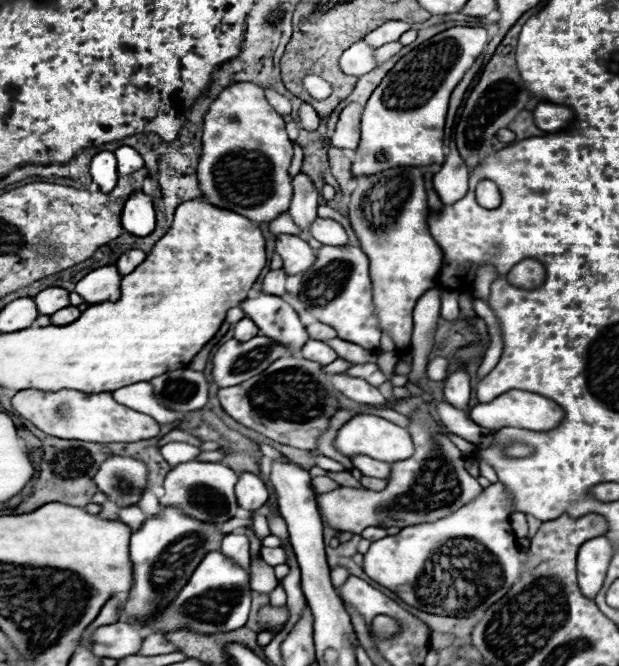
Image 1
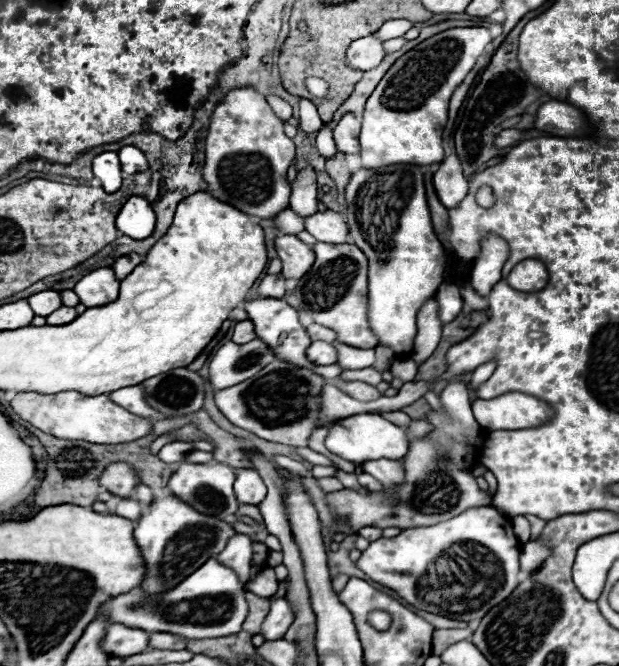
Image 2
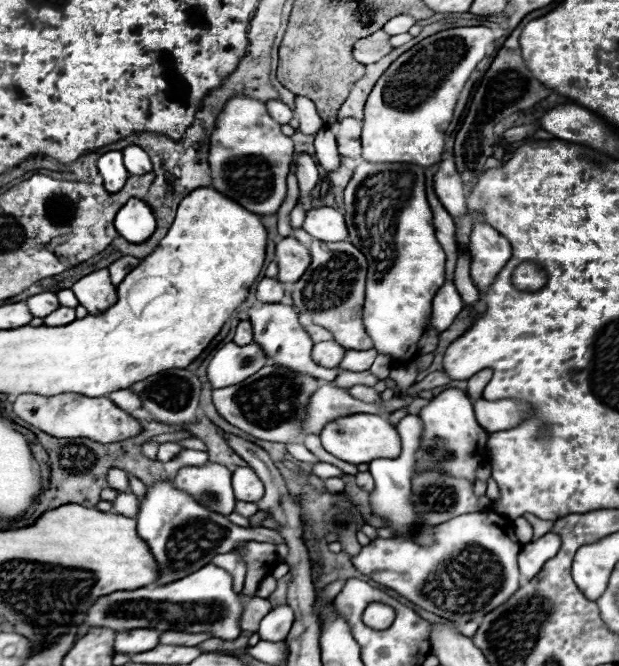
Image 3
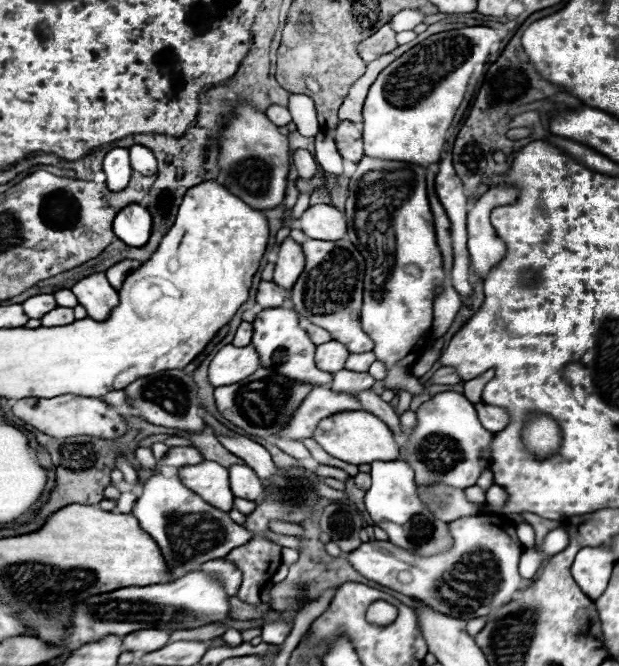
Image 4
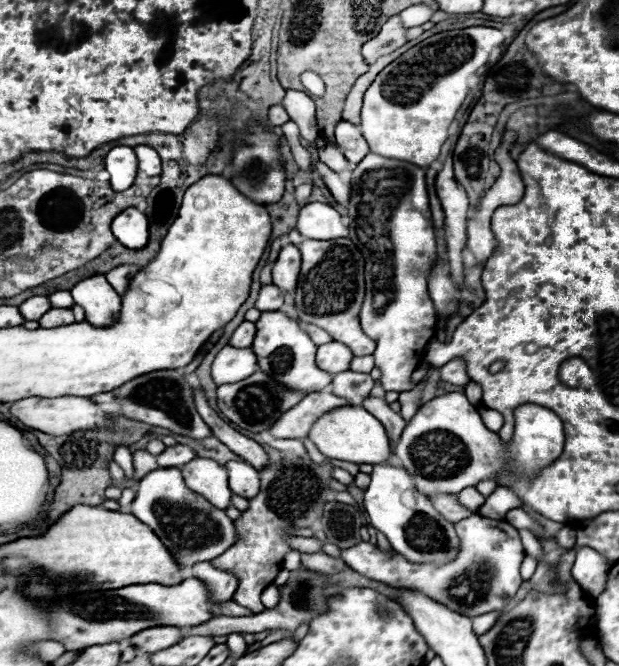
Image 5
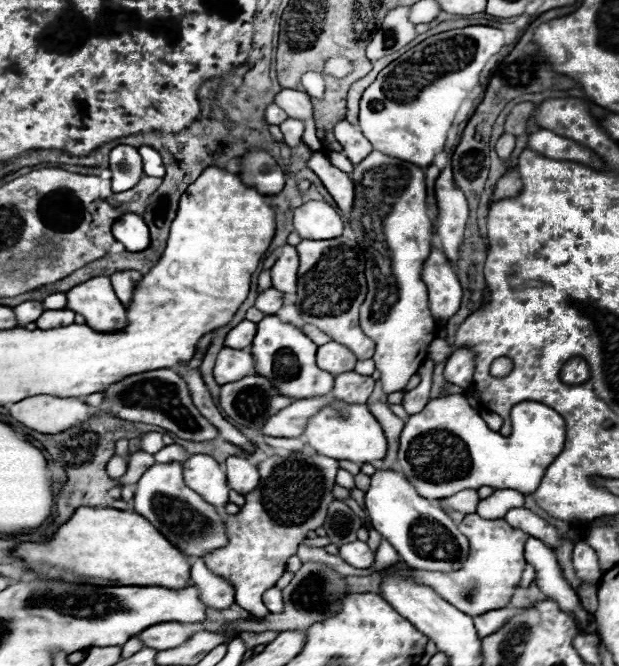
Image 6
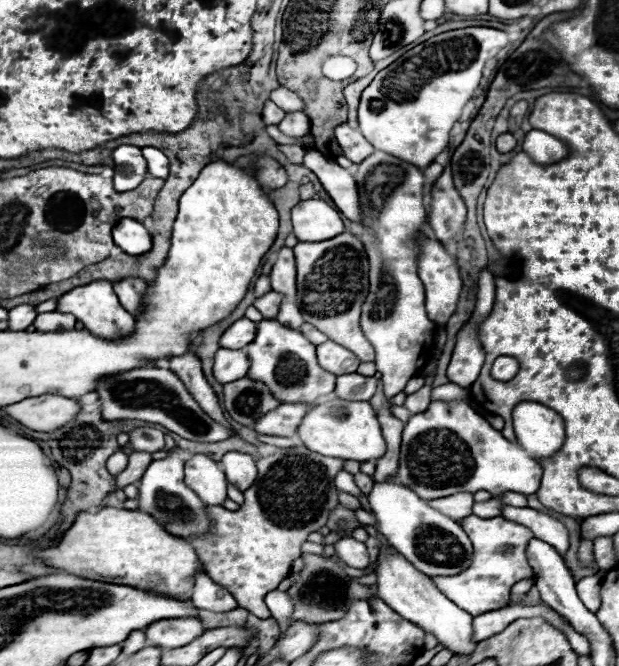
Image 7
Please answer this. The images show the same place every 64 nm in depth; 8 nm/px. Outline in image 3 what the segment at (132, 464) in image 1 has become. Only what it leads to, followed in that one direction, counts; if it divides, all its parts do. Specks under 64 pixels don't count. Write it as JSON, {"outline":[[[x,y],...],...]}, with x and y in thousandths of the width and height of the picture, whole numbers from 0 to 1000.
{"outline":[[[181,703],[174,709],[174,730],[191,736],[191,739],[200,739],[207,733],[207,712],[194,703]]]}

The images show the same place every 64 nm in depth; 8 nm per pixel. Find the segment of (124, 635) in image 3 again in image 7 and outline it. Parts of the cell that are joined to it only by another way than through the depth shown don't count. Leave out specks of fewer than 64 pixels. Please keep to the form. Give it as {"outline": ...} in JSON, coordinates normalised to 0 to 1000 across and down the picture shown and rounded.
{"outline":[[[275,928],[242,937],[236,943],[236,958],[246,970],[278,976],[307,967],[307,961],[320,958],[330,946],[333,943],[326,940],[323,928]]]}

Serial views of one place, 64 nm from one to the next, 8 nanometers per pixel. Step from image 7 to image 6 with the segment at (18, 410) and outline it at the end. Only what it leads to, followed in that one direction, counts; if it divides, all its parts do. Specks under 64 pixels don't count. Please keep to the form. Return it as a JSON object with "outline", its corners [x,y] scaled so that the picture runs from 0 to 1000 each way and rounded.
{"outline":[[[52,595],[16,610],[16,625],[48,646],[68,652],[94,652],[123,634],[145,628],[145,613],[126,598]]]}

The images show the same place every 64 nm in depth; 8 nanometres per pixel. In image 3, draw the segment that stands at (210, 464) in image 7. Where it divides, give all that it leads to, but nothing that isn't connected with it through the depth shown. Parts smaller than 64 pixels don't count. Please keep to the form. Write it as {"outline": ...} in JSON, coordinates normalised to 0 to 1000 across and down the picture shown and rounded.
{"outline":[[[336,694],[330,700],[291,703],[281,718],[281,727],[288,727],[291,736],[313,745],[323,757],[330,757],[342,769],[368,775],[378,769],[381,757],[372,721],[375,709],[365,700]]]}

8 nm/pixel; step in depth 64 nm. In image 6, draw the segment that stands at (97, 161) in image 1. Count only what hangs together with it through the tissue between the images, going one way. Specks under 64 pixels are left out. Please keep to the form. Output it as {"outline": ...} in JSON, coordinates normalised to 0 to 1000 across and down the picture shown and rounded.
{"outline":[[[194,216],[178,228],[178,255],[181,255],[181,282],[184,288],[200,288],[216,282],[223,270],[233,264],[229,234],[223,222]]]}

